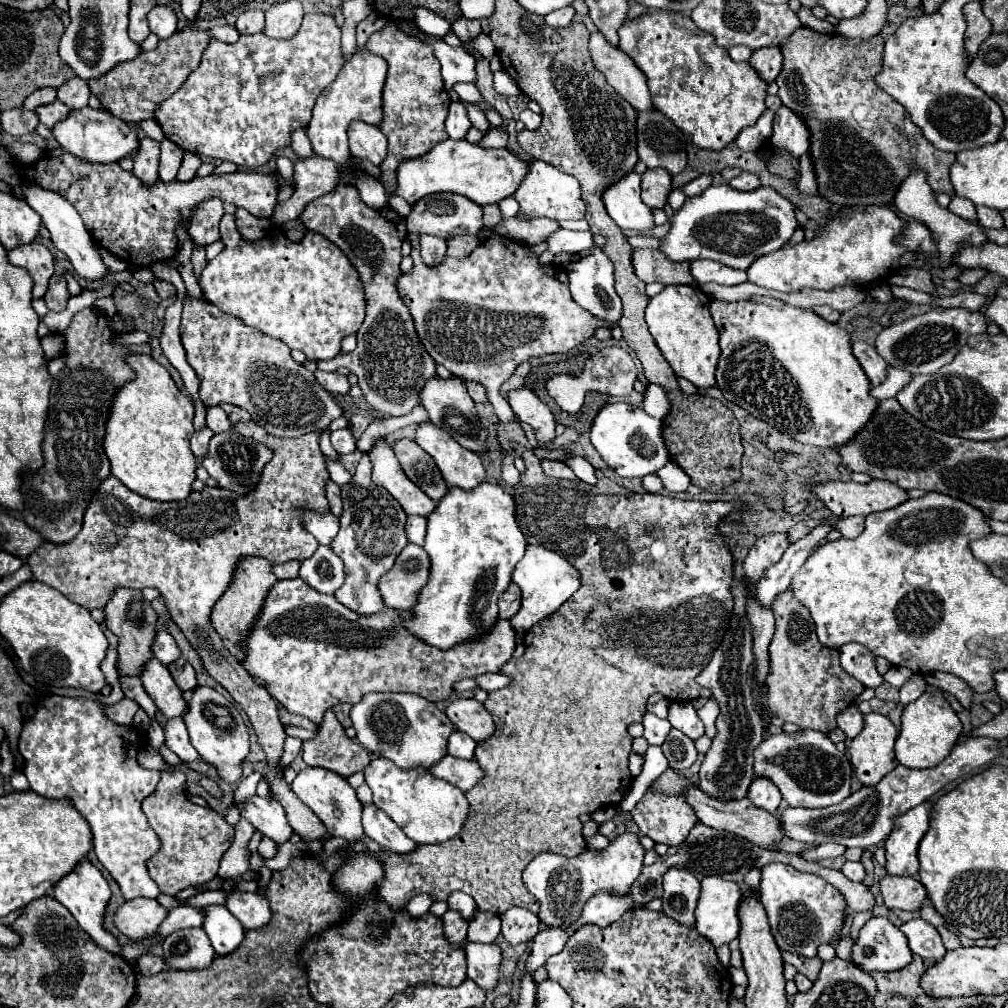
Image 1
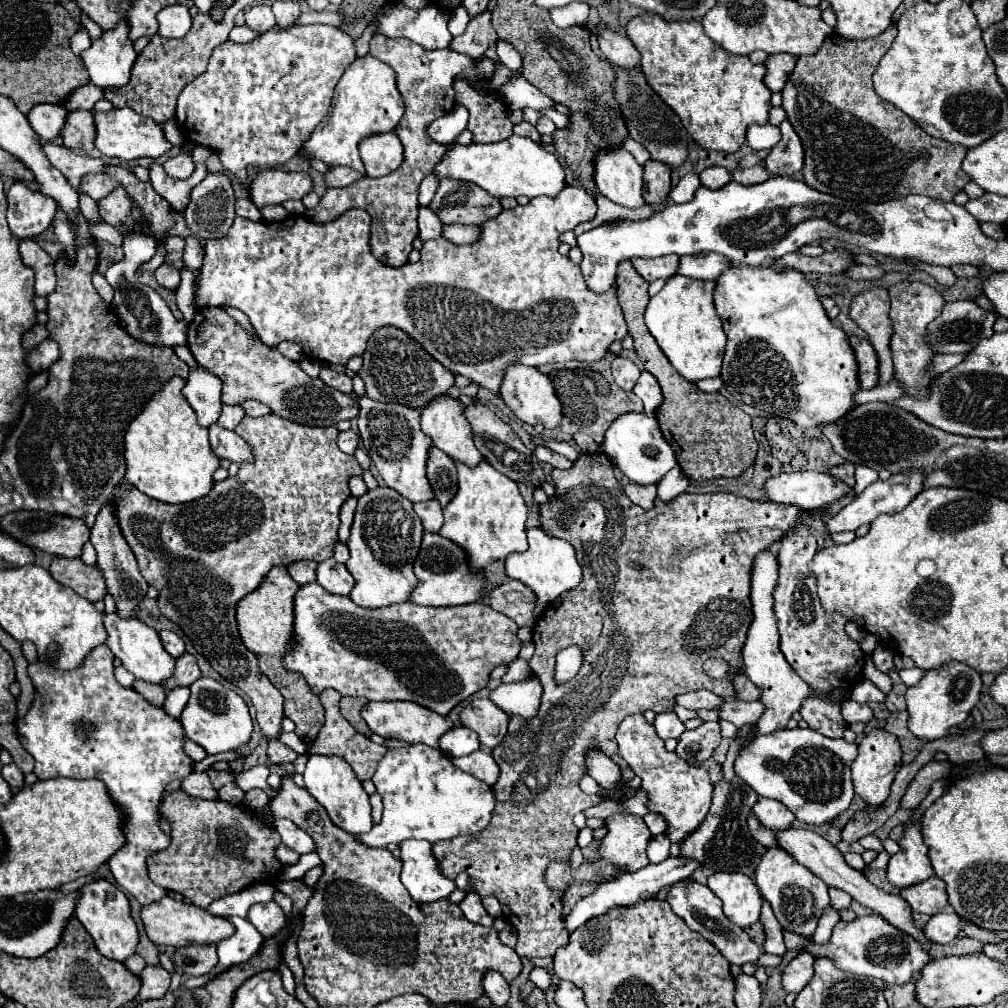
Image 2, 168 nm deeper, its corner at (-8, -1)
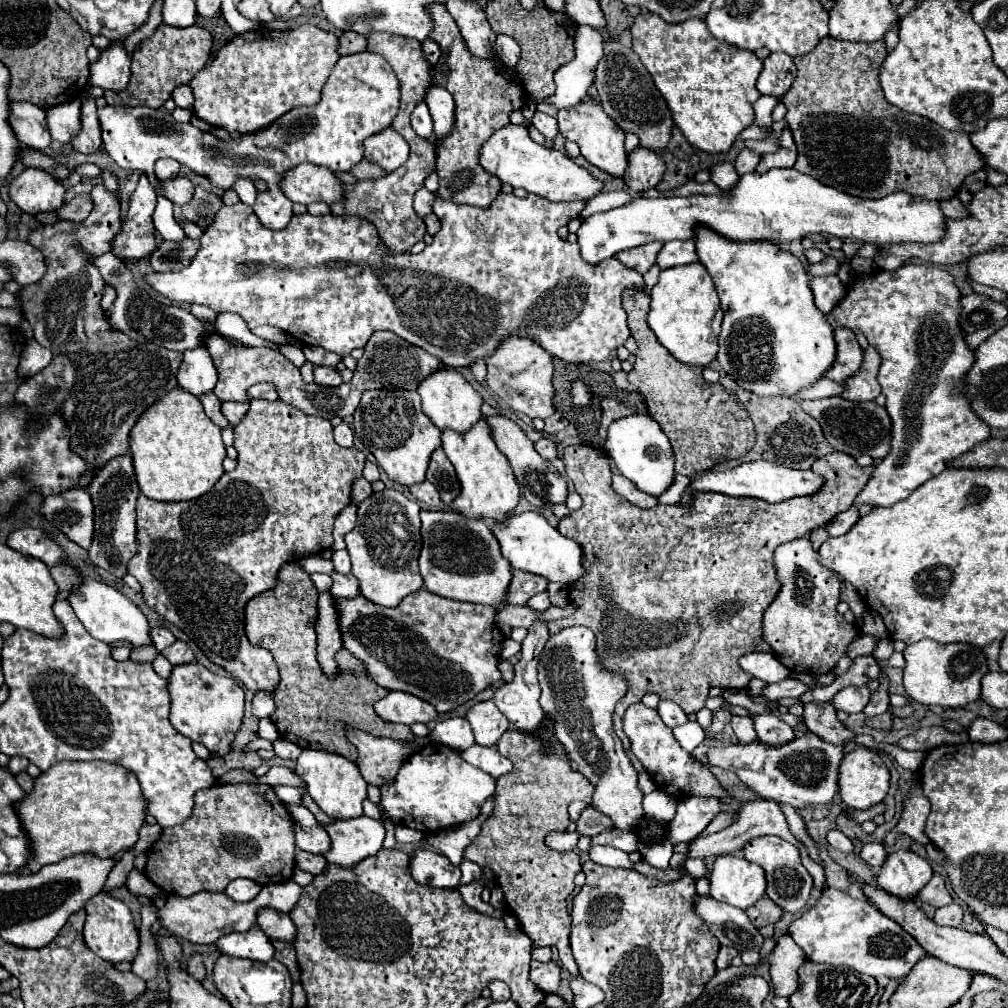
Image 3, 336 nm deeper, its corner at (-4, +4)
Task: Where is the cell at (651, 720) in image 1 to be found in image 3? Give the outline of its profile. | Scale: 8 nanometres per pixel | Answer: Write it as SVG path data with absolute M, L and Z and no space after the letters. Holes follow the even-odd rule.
M660 700L658 704L658 714L662 718L662 722L668 726L668 728L676 728L680 724L684 724L688 720L686 712L672 700Z

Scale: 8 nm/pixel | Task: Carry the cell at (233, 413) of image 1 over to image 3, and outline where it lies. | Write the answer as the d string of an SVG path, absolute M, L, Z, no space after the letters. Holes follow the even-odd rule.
M270 382L254 384L254 386L248 390L248 394L250 394L250 398L268 398L268 400L276 400L276 398L278 398L276 386L270 384Z

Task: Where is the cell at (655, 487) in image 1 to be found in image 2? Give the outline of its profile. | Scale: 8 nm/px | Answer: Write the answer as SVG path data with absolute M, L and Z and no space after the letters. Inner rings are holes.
M630 483L624 487L626 495L630 497L630 501L634 505L640 505L644 509L650 509L654 505L656 499L656 485L638 485L638 483Z

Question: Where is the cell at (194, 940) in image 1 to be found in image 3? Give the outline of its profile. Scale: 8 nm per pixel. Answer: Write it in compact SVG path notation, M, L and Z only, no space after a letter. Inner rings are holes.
M198 954L188 960L188 968L186 970L188 970L190 976L194 976L200 982L206 978L206 970L204 970L204 964L202 964L202 956L198 956Z

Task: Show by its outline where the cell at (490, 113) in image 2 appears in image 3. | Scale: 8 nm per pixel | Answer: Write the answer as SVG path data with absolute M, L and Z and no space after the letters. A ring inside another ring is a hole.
M430 4L426 8L426 14L432 18L432 32L428 38L440 46L442 54L446 54L448 64L446 74L442 72L440 64L436 64L432 70L432 80L434 84L444 86L456 102L454 128L446 138L436 142L436 174L440 178L438 196L458 204L488 208L492 200L496 200L502 182L480 166L480 148L496 130L510 124L512 110L524 108L526 90L518 80L502 76L494 60L478 58L468 50L454 18L448 14L444 4Z

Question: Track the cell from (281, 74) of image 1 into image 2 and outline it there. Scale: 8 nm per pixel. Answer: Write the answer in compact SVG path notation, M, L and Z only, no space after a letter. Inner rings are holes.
M320 23L296 25L286 31L270 29L244 45L224 41L214 49L208 63L208 71L182 89L176 107L176 125L184 139L188 135L190 143L208 147L214 153L218 153L224 169L228 169L244 181L247 179L248 165L276 167L284 165L288 159L298 155L300 147L312 135L314 127L326 117L334 87L342 73L354 61L354 39L338 27Z

